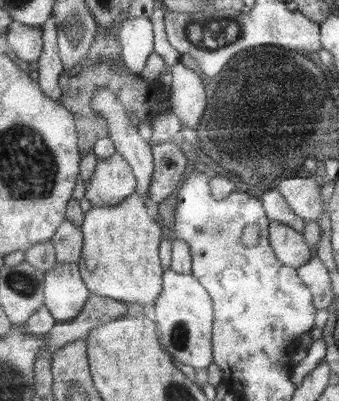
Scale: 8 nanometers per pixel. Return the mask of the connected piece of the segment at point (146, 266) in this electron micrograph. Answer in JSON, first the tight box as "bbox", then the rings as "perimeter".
{"bbox":[80,193,166,307],"perimeter":[[[135,193],[119,205],[92,206],[87,212],[80,267],[93,294],[137,307],[156,304],[163,294],[166,273],[161,258],[164,223],[149,215],[145,200],[144,196]]]}

